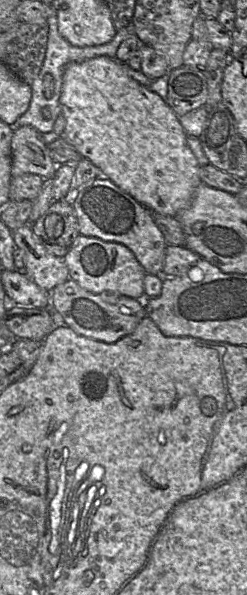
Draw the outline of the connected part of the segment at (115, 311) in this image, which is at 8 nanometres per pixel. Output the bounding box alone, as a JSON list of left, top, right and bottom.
[50,279,146,343]

